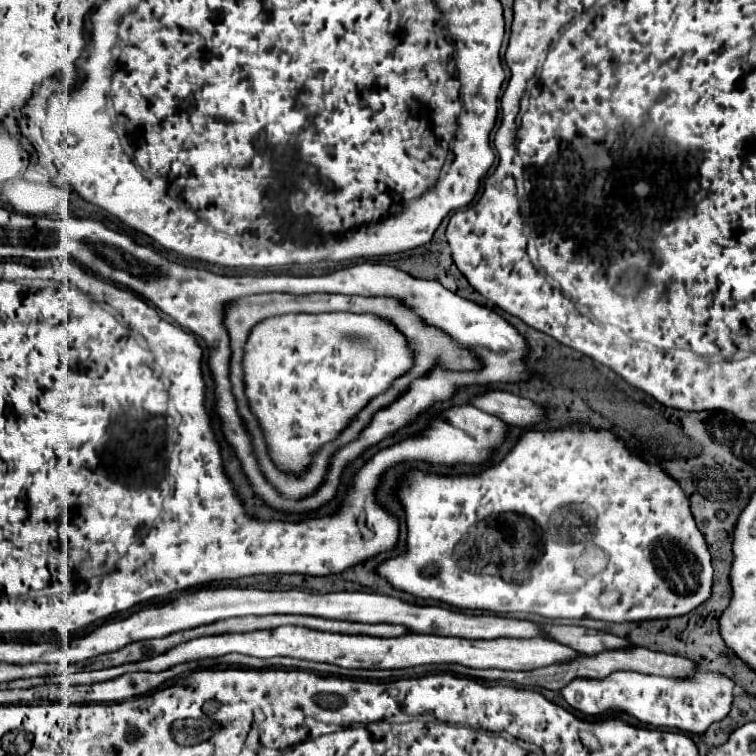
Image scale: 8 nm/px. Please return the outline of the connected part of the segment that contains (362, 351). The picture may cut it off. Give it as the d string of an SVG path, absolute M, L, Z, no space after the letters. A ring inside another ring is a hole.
M329 312L329 314L281 314L281 316L271 316L271 318L265 318L263 322L259 322L249 332L249 338L247 338L245 346L243 346L243 382L247 386L249 406L251 406L253 414L257 416L257 420L259 420L259 424L263 428L265 446L267 446L267 452L269 452L273 464L283 474L303 476L309 470L309 466L313 464L313 458L317 456L321 446L325 442L335 440L339 436L339 432L343 428L347 428L347 424L357 416L357 412L361 412L375 396L379 396L385 390L389 390L393 380L401 378L405 374L405 370L409 370L411 366L413 366L413 350L411 350L407 338L403 338L403 334L399 334L399 330L395 330L395 326L389 326L389 322L383 322L383 318L375 318L373 314L343 314L343 312Z

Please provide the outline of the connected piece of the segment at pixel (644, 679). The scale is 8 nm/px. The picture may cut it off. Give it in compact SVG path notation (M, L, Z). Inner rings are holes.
M697 666L693 676L687 678L667 678L639 672L613 672L607 678L575 678L561 690L561 694L569 706L589 716L629 712L643 724L701 735L708 725L723 719L730 712L734 686L733 680L727 676Z

